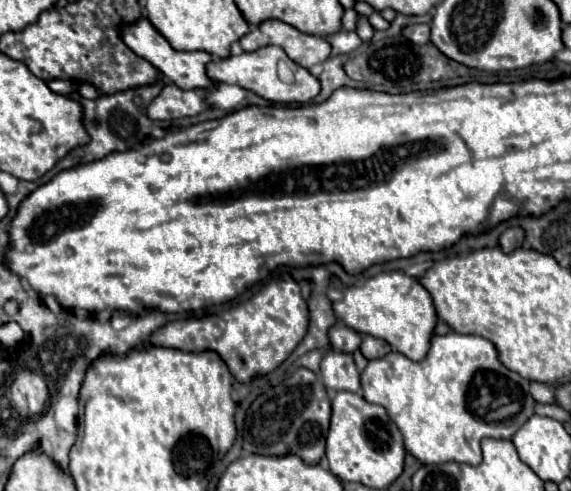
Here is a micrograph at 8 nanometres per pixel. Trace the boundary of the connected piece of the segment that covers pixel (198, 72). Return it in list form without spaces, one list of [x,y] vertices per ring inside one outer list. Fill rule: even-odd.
[[[140,19],[140,23],[134,23],[132,27],[124,27],[124,43],[138,57],[150,61],[156,69],[160,69],[180,89],[200,89],[200,87],[214,85],[214,81],[206,75],[206,65],[212,61],[212,55],[204,53],[204,51],[176,51],[176,49],[172,49],[172,45],[152,27],[152,23],[148,19]]]

